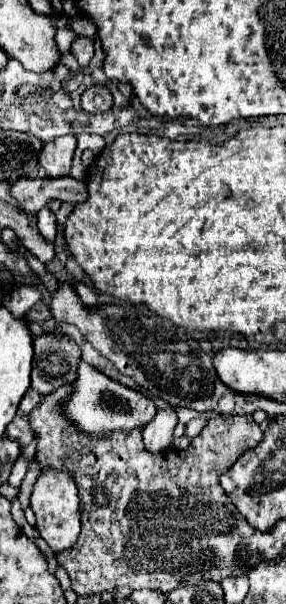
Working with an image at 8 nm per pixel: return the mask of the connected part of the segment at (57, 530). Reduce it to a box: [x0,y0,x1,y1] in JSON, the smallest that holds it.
[31,469,79,553]

